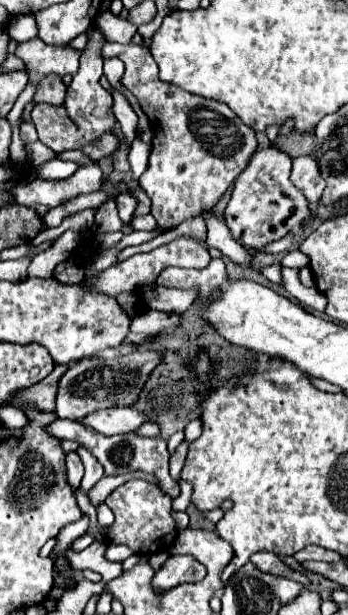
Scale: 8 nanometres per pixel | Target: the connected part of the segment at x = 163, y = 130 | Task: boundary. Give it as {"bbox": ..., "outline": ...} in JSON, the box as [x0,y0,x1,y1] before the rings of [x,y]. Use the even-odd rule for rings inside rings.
{"bbox":[87,43,257,271],"outline":[[[103,43],[101,57],[117,57],[125,63],[123,85],[133,93],[141,109],[151,121],[153,141],[151,155],[145,173],[139,177],[139,187],[151,199],[151,215],[157,219],[157,231],[135,233],[135,239],[121,239],[119,245],[95,253],[87,263],[91,271],[103,271],[115,263],[117,251],[127,245],[141,245],[159,235],[159,231],[169,231],[179,227],[183,221],[193,217],[203,217],[213,211],[231,183],[245,171],[253,153],[257,151],[255,131],[237,119],[229,107],[217,101],[203,99],[199,95],[189,95],[171,83],[161,83],[157,77],[157,63],[149,51],[141,51],[139,45],[127,43]],[[203,113],[203,123],[201,123]]]}

